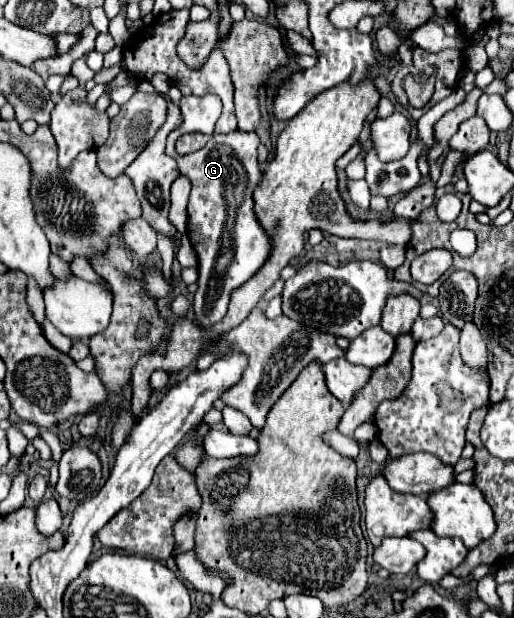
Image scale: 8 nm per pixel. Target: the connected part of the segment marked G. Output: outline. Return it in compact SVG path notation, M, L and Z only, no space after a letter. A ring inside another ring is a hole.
M215 95L207 97L187 97L181 101L183 125L175 129L167 139L167 153L177 161L181 175L191 181L191 195L189 195L189 241L199 259L199 289L195 291L193 311L195 321L209 329L219 323L227 313L229 295L241 283L245 283L269 257L271 245L269 235L259 227L257 217L253 215L253 189L261 179L259 163L257 163L257 133L227 133L215 137L199 151L189 155L179 155L175 151L177 137L191 133L191 131L213 131L215 123L221 115L221 101ZM207 101L213 101L211 105Z

